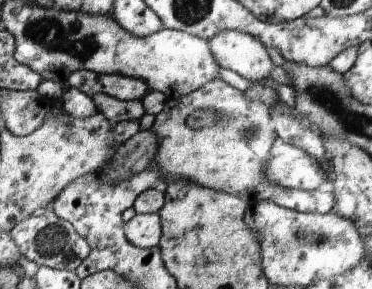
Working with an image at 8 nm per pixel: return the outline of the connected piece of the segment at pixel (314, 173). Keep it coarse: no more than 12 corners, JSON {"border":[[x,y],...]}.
{"border":[[277,136],[263,167],[273,186],[314,191],[331,161]]}

